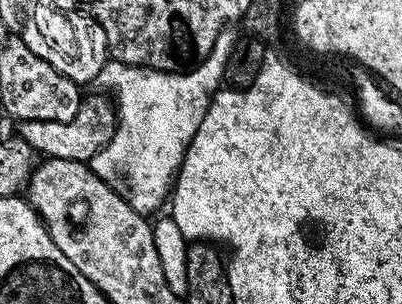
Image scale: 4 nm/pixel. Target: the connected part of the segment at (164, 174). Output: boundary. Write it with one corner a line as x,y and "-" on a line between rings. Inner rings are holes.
225,29
217,37
217,41
213,45
213,49
209,53
209,57
205,57
200,63
195,64
194,67
184,70
182,73
178,71
153,71
145,67
129,66
123,62
117,62
115,60
109,59
107,63
102,67
101,73
98,74
95,80
96,86
100,86
100,90
106,91
116,91
117,97
115,96
115,105
117,108
116,114
116,124
115,131
111,135
110,141
107,142
106,146
100,148
96,151
94,157
89,161
89,166
97,177
111,181
114,180
114,175
120,175
121,178
127,182
127,191
125,190
125,197
130,203
132,209
136,211
139,215
145,215
148,217
154,216
159,206
166,204
168,202
169,196
175,186
175,176
179,173
179,167
183,163
183,154
187,151
187,146
193,141
193,137
197,133
197,129
201,125
201,121
205,117
205,113
209,109
212,99
215,97
216,91
220,90
221,84
224,82
223,70
225,65
229,61
229,53
233,53
233,45
236,44
238,34
234,30

